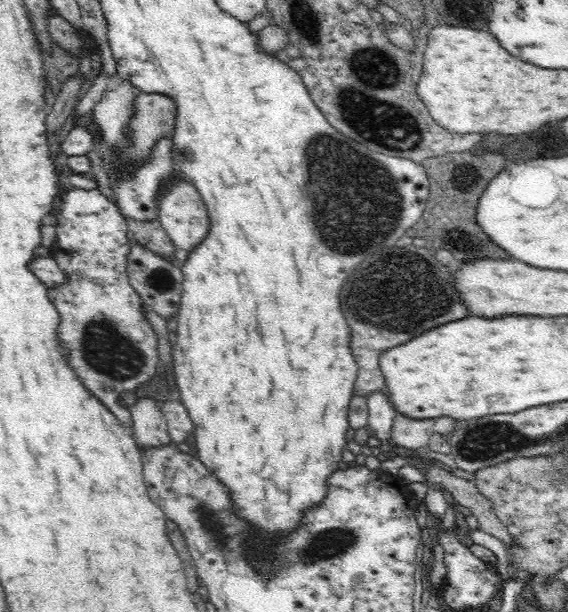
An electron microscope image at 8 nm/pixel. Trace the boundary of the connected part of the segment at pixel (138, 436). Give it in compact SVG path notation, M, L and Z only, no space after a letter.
M141 399L134 405L128 406L133 429L132 438L141 449L148 446L162 446L173 443L170 438L165 416L160 407L149 399Z

